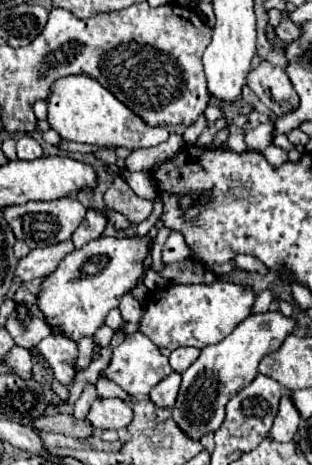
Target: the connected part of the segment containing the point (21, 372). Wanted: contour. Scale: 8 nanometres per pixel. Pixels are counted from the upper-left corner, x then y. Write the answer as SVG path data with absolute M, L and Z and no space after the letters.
M14 345L12 351L8 353L6 365L14 369L14 373L22 379L32 379L32 355L28 349Z

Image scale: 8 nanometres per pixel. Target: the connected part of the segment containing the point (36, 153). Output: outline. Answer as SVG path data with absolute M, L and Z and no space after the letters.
M22 135L16 143L16 155L22 161L32 161L32 159L42 157L42 147L32 135Z

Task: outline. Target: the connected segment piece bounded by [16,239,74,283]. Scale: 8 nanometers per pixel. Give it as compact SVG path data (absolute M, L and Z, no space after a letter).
M64 241L64 243L56 243L52 247L44 247L44 249L32 249L24 259L18 261L16 267L16 277L20 283L26 283L30 279L36 277L44 277L50 275L52 271L56 271L56 267L60 265L60 261L74 251L72 241Z

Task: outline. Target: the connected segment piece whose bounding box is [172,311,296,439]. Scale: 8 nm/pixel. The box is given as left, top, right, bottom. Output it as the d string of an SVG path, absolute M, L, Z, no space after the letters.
M280 311L250 313L236 329L220 343L208 345L200 351L200 357L182 373L182 387L172 409L172 415L182 431L188 431L192 439L200 439L206 433L214 433L224 421L224 407L230 397L238 391L234 389L234 379L240 377L248 385L258 375L258 363L262 357L278 351L284 339L294 331L296 319L286 317Z

